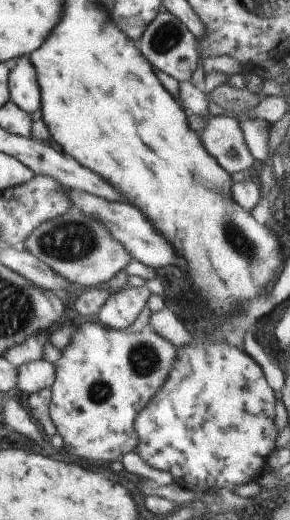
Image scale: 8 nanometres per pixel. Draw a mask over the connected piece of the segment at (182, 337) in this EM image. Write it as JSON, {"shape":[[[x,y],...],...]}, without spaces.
{"shape":[[[166,307],[150,312],[148,319],[148,328],[151,328],[153,332],[162,336],[174,346],[176,357],[177,352],[183,349],[186,343],[193,338],[183,325],[181,320],[173,312],[169,312]]]}

